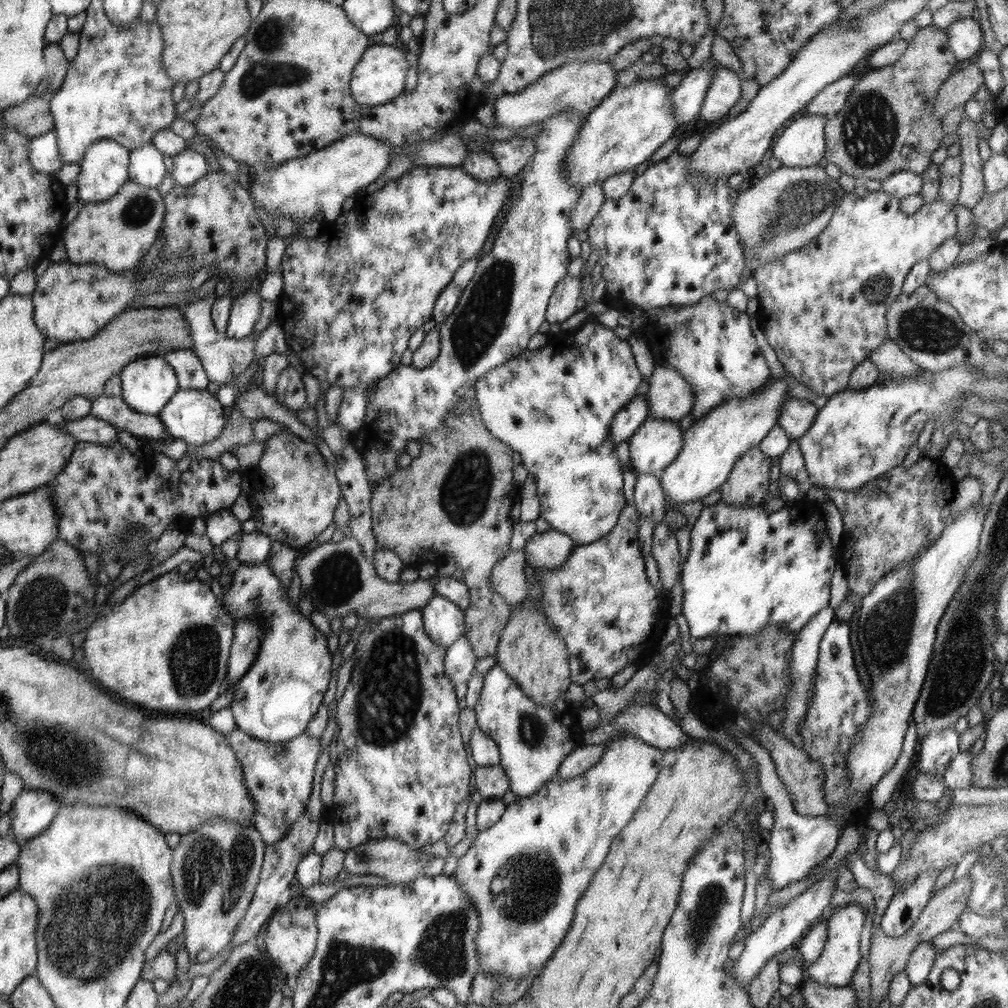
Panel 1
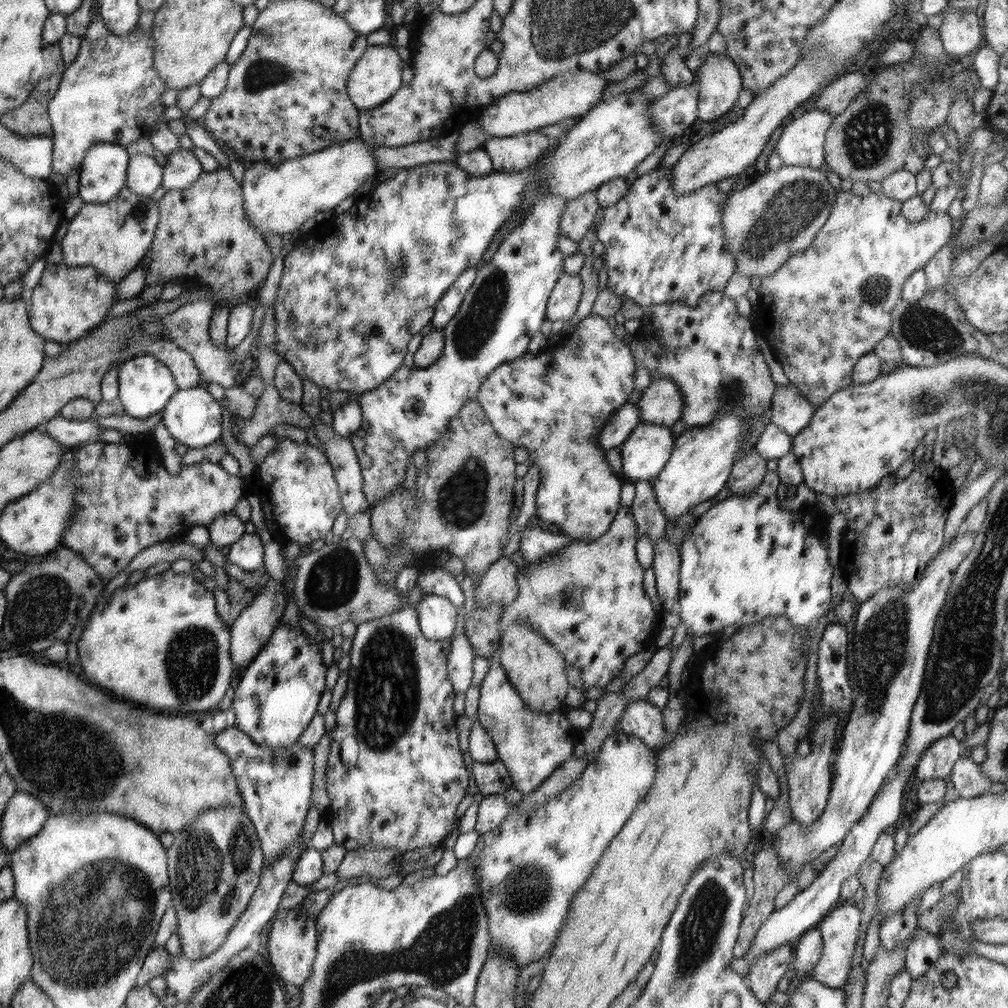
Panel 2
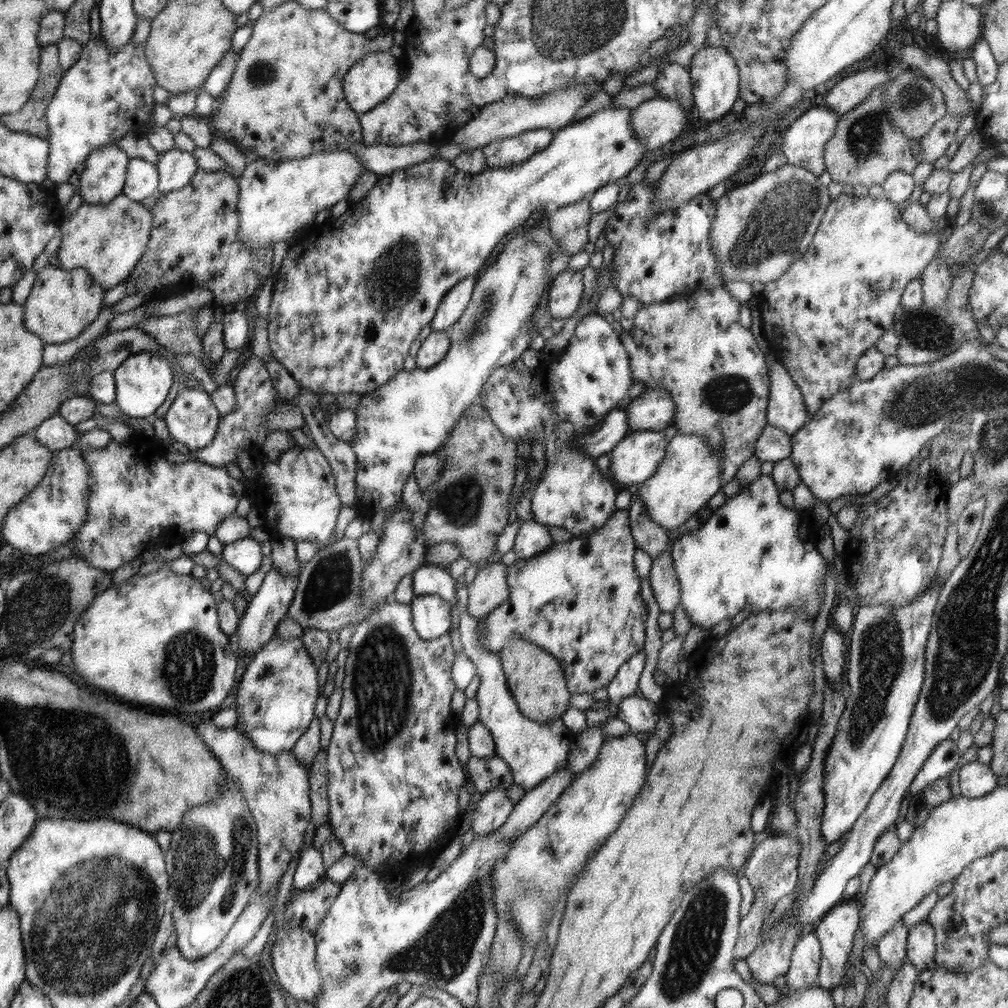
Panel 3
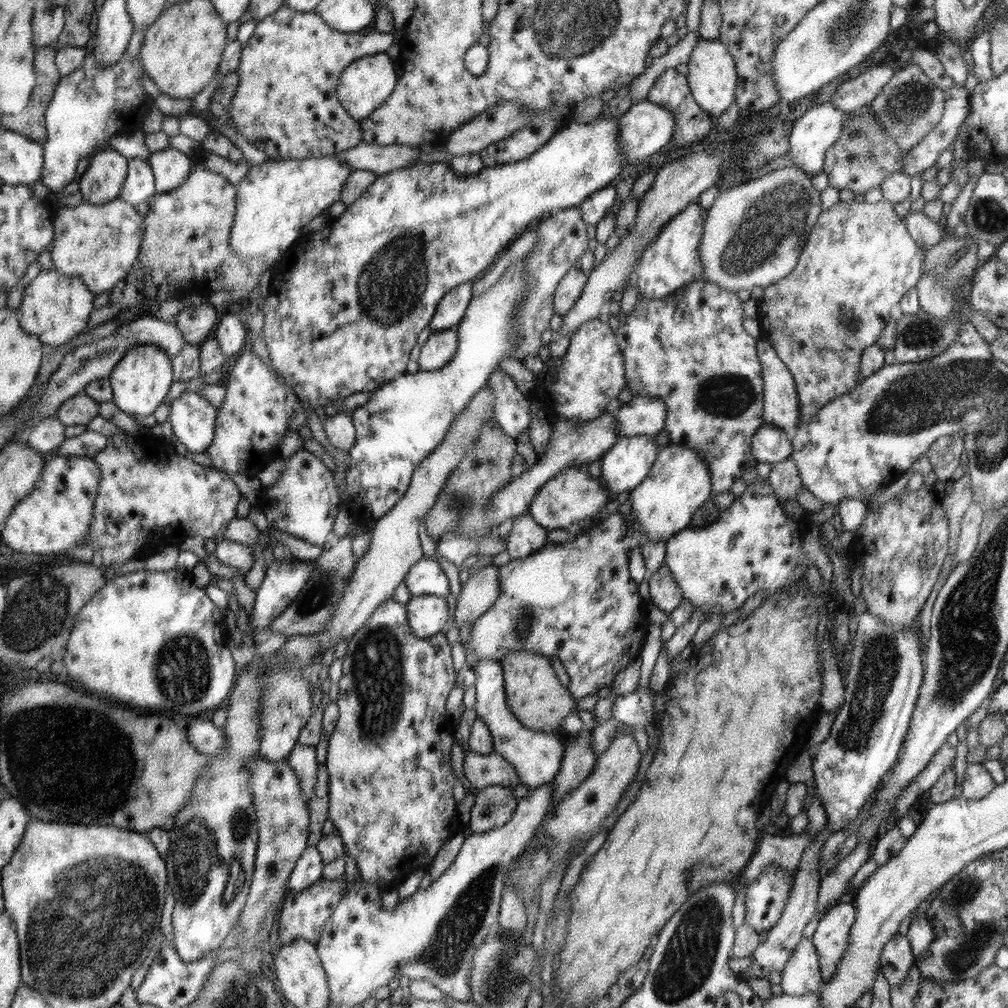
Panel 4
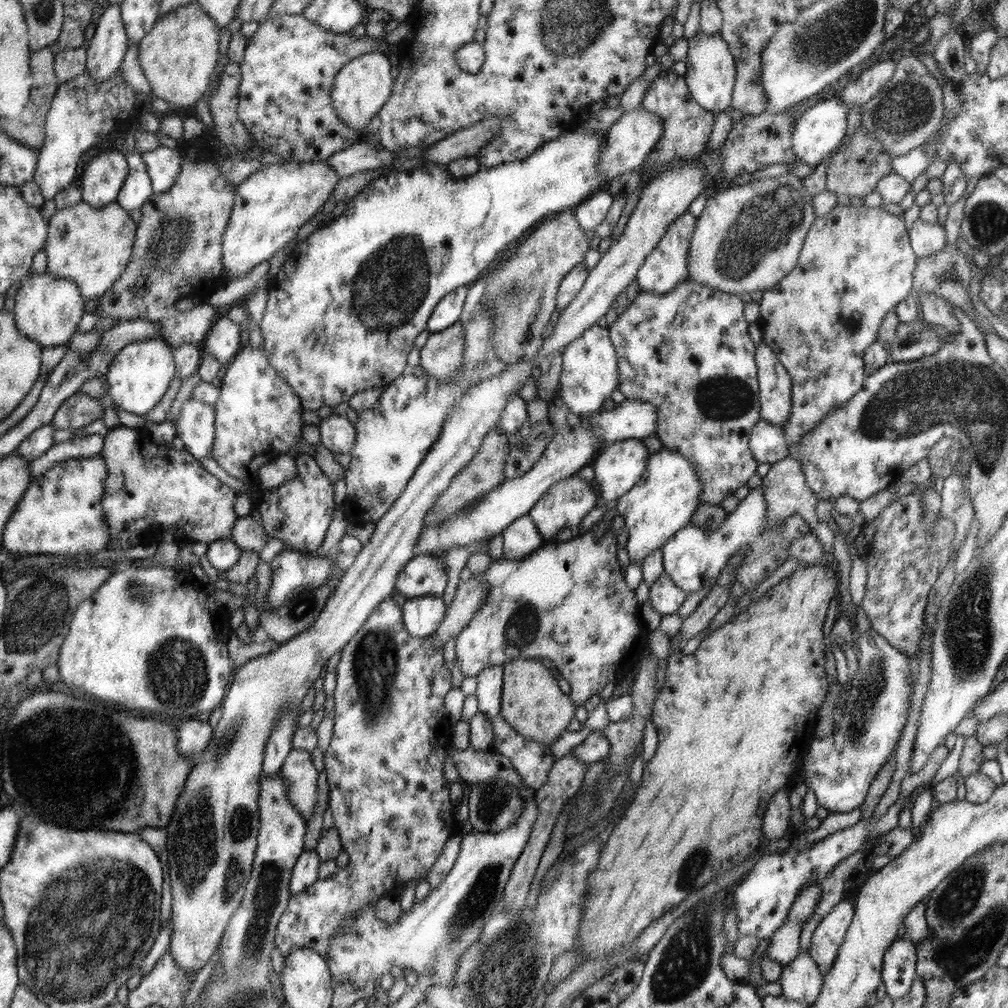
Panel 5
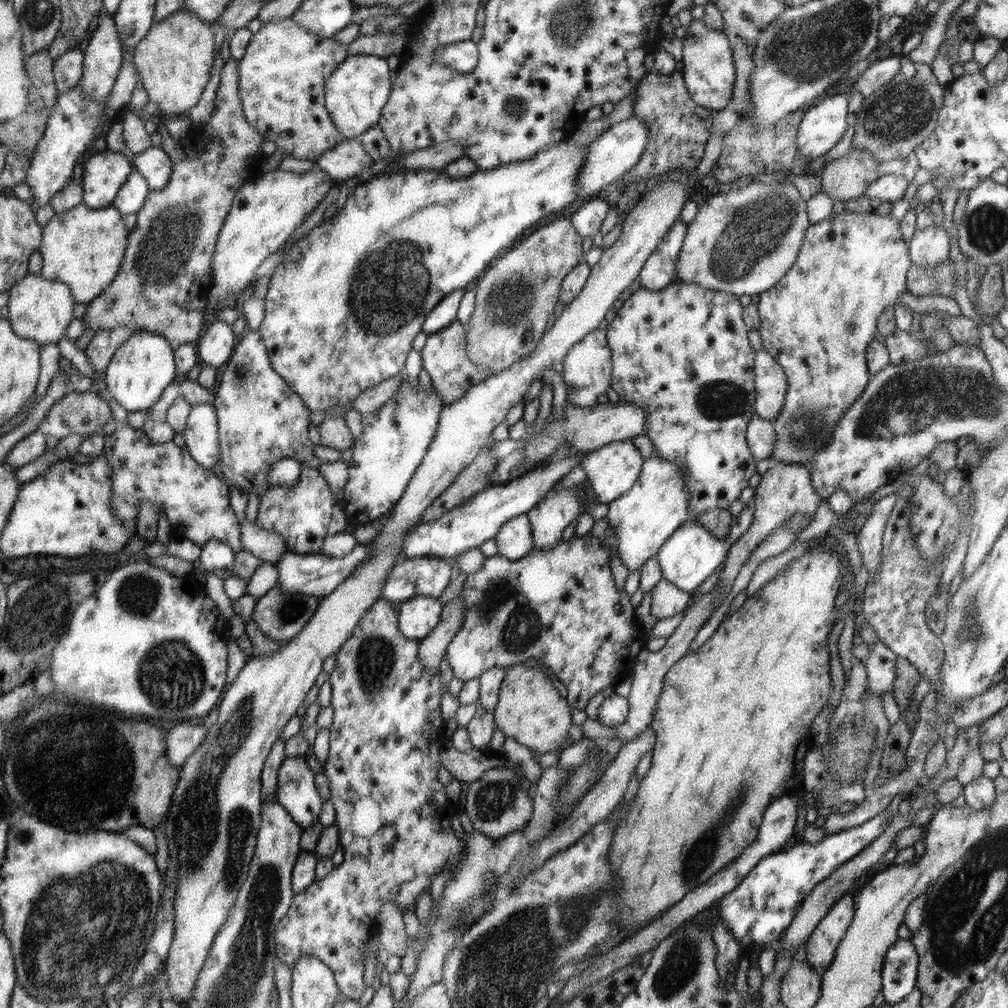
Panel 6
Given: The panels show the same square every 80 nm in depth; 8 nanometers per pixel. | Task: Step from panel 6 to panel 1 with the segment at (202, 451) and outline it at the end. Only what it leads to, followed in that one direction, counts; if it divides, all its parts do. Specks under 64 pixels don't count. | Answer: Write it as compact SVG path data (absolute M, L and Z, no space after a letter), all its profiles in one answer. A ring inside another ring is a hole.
M180 389L171 398L171 402L158 414L166 432L172 439L184 440L187 445L202 446L216 440L226 427L224 407L214 393L204 390Z

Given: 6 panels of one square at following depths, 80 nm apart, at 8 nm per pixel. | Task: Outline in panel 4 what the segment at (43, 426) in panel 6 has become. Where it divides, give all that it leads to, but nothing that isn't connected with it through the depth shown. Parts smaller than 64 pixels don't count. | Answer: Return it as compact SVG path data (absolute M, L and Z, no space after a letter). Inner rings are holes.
M78 393L63 402L55 415L64 427L88 425L99 416L99 403L86 393Z

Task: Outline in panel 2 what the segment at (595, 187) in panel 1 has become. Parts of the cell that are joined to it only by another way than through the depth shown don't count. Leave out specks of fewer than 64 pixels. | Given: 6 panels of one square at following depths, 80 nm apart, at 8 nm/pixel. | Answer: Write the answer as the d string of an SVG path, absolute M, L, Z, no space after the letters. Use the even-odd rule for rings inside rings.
M592 190L566 203L563 210L564 214L560 216L559 231L562 236L566 236L566 238L570 238L570 240L579 243L588 234L588 230L590 230L590 226L594 222L594 216L596 216L598 209L601 208L601 206L598 206L595 192L596 190Z

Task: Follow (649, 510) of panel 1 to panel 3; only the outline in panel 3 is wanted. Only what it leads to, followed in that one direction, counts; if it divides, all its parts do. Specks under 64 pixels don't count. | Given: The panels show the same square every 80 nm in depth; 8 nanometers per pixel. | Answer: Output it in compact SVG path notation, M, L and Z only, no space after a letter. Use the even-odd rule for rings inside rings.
M637 497L627 511L629 512L631 533L637 548L641 548L653 560L658 555L662 555L669 546L669 533L649 517L642 499Z

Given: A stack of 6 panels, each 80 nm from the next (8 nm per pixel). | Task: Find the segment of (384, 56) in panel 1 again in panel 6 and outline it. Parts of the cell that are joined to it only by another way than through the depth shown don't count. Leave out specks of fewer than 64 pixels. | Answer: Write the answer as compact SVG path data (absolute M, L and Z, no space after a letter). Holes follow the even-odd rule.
M373 54L348 56L332 74L326 86L326 107L332 122L347 140L358 138L362 132L378 123L380 112L390 98L390 68L384 58Z

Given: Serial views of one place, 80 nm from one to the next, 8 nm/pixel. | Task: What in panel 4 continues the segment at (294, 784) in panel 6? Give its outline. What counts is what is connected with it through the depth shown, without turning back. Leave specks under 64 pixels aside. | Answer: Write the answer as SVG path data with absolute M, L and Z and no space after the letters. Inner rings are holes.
M295 744L294 750L287 756L287 762L299 777L300 790L303 801L308 804L314 794L317 781L318 764L316 764L316 745Z

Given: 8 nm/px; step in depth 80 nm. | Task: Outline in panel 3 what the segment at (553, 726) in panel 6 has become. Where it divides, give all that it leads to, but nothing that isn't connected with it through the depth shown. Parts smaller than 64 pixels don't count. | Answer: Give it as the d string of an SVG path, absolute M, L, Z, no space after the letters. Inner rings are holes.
M516 638L507 643L507 646L498 652L498 656L502 660L507 684L514 694L516 702L519 702L519 708L524 715L544 724L554 719L560 719L570 709L568 706L570 688L560 670L558 657L552 656L538 644L532 644L523 638Z

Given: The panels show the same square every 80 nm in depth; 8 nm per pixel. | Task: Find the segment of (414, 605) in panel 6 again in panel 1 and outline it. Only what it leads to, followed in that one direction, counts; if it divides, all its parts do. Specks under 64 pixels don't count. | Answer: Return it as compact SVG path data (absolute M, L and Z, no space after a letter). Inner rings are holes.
M436 595L421 609L427 635L436 644L448 648L464 632L464 609L443 596Z

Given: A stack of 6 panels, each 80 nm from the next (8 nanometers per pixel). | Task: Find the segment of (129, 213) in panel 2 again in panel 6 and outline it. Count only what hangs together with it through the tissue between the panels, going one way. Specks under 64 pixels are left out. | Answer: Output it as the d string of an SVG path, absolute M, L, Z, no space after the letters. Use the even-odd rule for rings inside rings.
M84 203L70 210L55 212L43 230L43 243L39 246L42 259L41 275L46 280L57 280L67 284L76 304L91 303L110 286L126 258L127 240L130 238L131 230L124 225L122 215L119 209L113 206L93 209Z

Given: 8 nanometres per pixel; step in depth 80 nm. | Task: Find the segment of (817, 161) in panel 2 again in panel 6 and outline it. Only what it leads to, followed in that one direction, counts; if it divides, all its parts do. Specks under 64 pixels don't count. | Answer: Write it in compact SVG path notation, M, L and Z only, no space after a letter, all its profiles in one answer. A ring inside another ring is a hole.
M835 94L812 108L805 108L799 124L797 145L808 160L824 156L848 130L849 97L847 94Z

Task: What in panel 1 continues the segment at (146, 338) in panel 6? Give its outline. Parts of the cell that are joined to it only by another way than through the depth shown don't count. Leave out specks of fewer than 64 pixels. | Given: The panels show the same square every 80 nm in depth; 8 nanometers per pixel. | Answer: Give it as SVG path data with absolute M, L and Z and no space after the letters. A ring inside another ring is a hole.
M160 353L149 354L128 364L119 374L121 380L121 397L134 411L146 415L158 415L171 398L180 390L174 369L164 360Z

